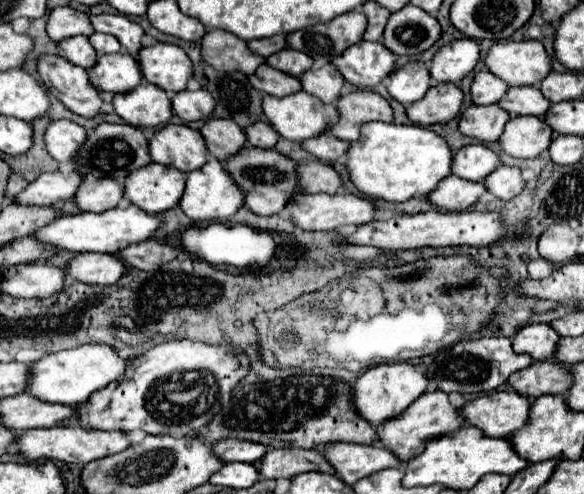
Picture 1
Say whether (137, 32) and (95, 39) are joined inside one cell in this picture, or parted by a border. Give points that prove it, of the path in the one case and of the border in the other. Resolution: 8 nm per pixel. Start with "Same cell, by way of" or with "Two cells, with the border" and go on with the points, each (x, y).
Two cells, with the border (95, 31), (103, 32), (106, 34), (112, 34), (112, 36), (115, 36), (120, 41), (120, 44), (122, 44), (124, 50)

